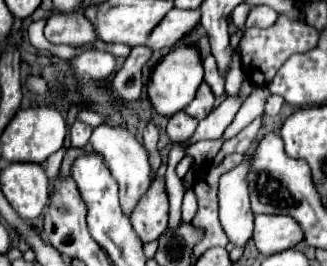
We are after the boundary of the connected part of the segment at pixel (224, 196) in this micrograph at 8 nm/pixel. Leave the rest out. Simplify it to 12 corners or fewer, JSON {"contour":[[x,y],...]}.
{"contour":[[252,156],[220,178],[218,216],[234,246],[252,238]]}

